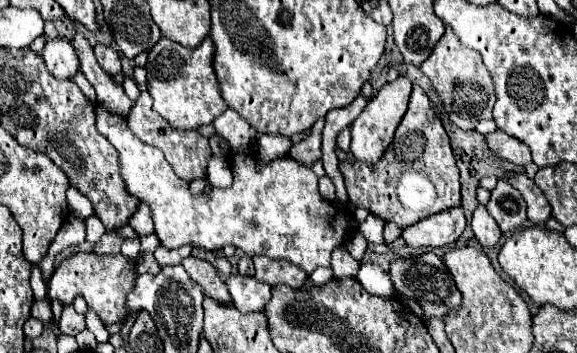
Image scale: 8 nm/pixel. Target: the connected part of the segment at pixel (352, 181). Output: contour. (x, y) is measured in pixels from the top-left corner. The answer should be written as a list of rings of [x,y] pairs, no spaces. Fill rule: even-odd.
[[[413,85],[409,109],[407,109],[405,117],[401,119],[391,145],[385,151],[383,159],[377,163],[377,167],[371,169],[367,163],[361,163],[361,161],[355,161],[353,165],[341,163],[339,167],[341,167],[341,173],[345,177],[345,187],[347,187],[351,203],[369,209],[373,215],[385,217],[385,221],[393,221],[401,229],[405,229],[405,227],[409,227],[409,225],[413,225],[413,223],[417,223],[433,213],[461,205],[459,169],[455,165],[455,155],[453,155],[451,143],[449,143],[447,131],[445,131],[441,119],[437,117],[437,113],[433,111],[429,97],[425,95],[425,91],[419,85]],[[409,169],[415,169],[415,171],[427,175],[435,185],[435,193],[437,193],[435,203],[425,213],[417,213],[413,209],[407,209],[397,197],[397,183],[399,183],[401,175]]]

